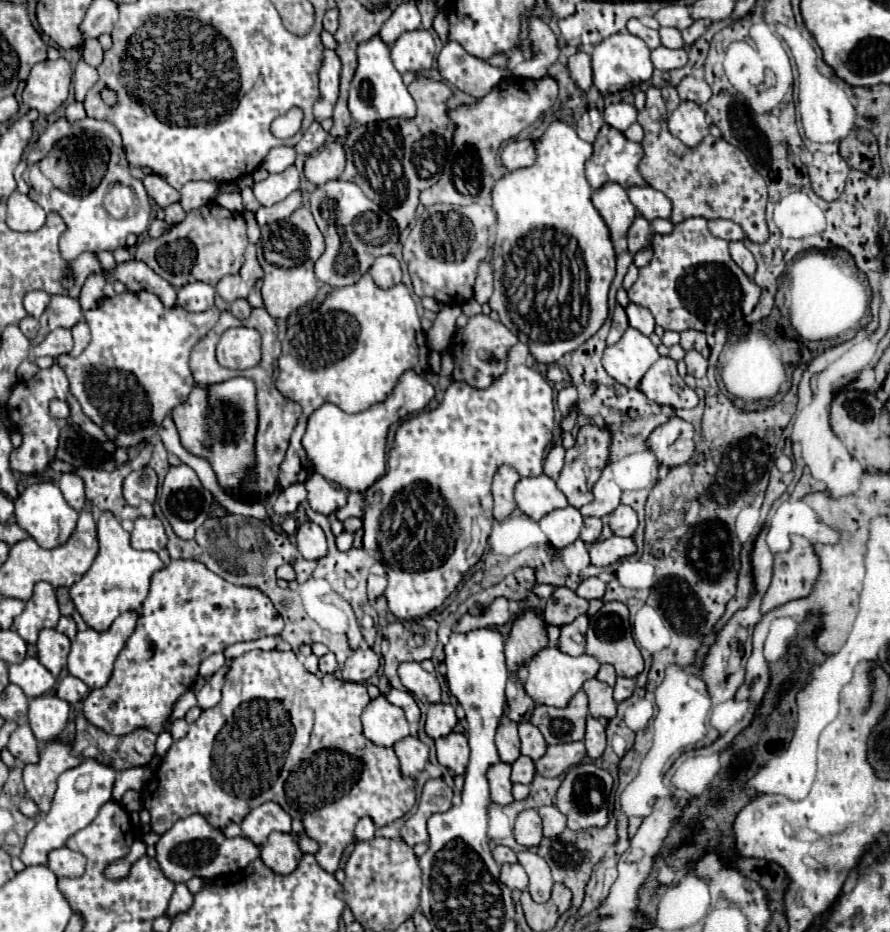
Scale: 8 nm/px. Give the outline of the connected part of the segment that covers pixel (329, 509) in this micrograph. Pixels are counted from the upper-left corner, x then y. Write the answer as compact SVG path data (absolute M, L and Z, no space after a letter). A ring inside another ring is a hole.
M312 473L304 485L308 491L310 507L322 515L330 515L346 505L346 493L336 489L334 483L324 479L320 473Z

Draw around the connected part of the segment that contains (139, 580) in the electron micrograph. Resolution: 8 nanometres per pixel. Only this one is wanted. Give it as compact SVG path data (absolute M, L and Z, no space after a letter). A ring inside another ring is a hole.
M104 511L98 519L98 543L100 549L92 567L68 589L68 593L86 625L96 631L106 631L120 613L142 607L148 595L150 577L162 569L164 563L154 551L132 549L130 533L122 529L120 521L110 511Z

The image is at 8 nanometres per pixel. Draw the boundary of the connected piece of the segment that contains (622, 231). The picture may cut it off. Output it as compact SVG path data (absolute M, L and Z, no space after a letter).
M612 181L604 183L594 191L592 203L604 217L606 225L610 227L612 241L616 241L618 237L624 237L636 217L636 207L630 203L626 189Z

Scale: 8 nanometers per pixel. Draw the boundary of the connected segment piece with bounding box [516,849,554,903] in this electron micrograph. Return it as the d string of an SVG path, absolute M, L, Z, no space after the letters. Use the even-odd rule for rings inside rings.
M518 851L518 863L524 867L524 871L528 873L528 891L532 895L534 901L544 903L550 899L550 891L552 891L552 873L548 863L544 863L544 859L532 851Z

